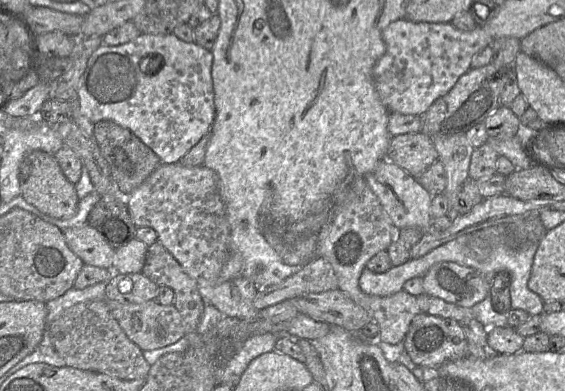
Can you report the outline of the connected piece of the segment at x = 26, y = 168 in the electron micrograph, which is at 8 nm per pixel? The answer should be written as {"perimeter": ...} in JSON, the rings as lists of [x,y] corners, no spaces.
{"perimeter":[[[41,150],[27,153],[20,165],[19,183],[20,195],[40,212],[60,220],[76,214],[79,199],[75,186],[65,177],[54,155]]]}

